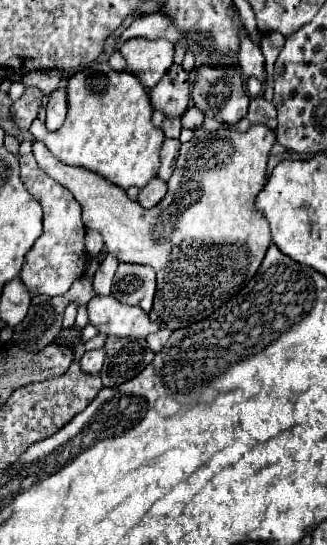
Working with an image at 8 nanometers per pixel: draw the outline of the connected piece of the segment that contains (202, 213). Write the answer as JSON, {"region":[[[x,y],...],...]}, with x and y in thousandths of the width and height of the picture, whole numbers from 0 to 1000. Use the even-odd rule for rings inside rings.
{"region":[[[618,229],[593,233],[593,251],[557,262],[538,292],[538,310],[514,328],[514,354],[465,380],[434,383],[416,369],[398,369],[385,350],[312,328],[287,314],[220,306],[165,292],[128,259],[98,259],[98,281],[110,299],[183,339],[196,339],[226,365],[251,376],[251,402],[269,420],[294,420],[324,446],[324,461],[379,483],[440,483],[477,494],[483,541],[471,545],[471,574],[508,593],[514,604],[569,600],[630,585],[654,567],[716,545],[789,497],[813,457],[826,453],[826,417],[807,394],[783,383],[783,358],[813,339],[813,295],[844,259],[838,237],[820,229],[765,229],[758,240],[716,240],[673,233],[667,240],[624,240]]]}

